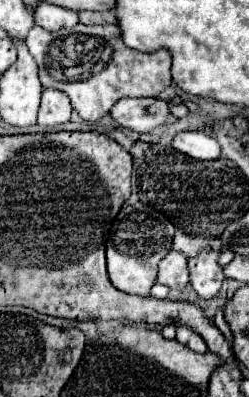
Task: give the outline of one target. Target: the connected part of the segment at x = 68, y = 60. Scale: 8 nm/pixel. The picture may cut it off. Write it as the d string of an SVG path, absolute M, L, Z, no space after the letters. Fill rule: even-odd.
M75 25L71 29L59 31L59 33L49 33L41 27L33 27L29 37L27 37L27 47L29 53L33 55L37 67L39 67L39 77L43 87L59 89L69 95L73 109L79 113L81 119L85 121L99 121L103 115L111 111L111 107L121 99L121 97L155 97L159 91L171 85L171 57L165 49L157 53L141 53L129 49L123 39L121 31L117 25ZM49 71L59 71L59 75L51 75Z

